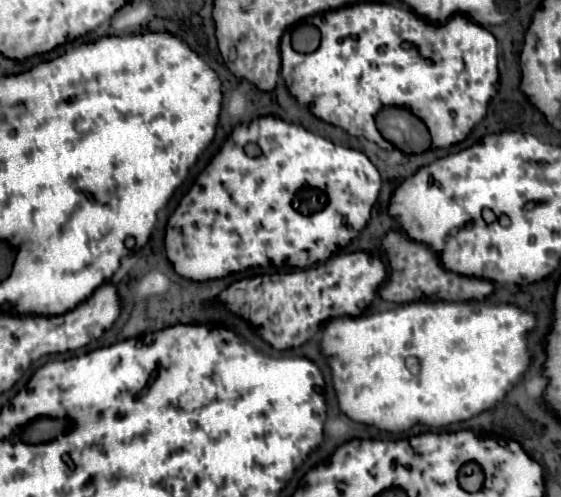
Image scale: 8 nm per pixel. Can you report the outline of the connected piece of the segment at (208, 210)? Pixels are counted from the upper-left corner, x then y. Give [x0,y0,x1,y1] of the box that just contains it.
[166,115,380,281]

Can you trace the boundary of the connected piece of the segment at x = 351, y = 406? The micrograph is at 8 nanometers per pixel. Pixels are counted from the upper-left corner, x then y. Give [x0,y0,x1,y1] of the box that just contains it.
[322,301,536,433]

